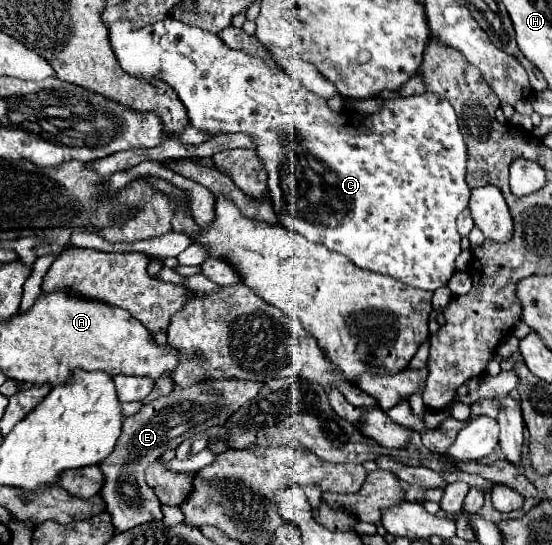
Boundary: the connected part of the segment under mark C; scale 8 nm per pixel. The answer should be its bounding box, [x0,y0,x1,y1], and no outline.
[109,16,469,290]

